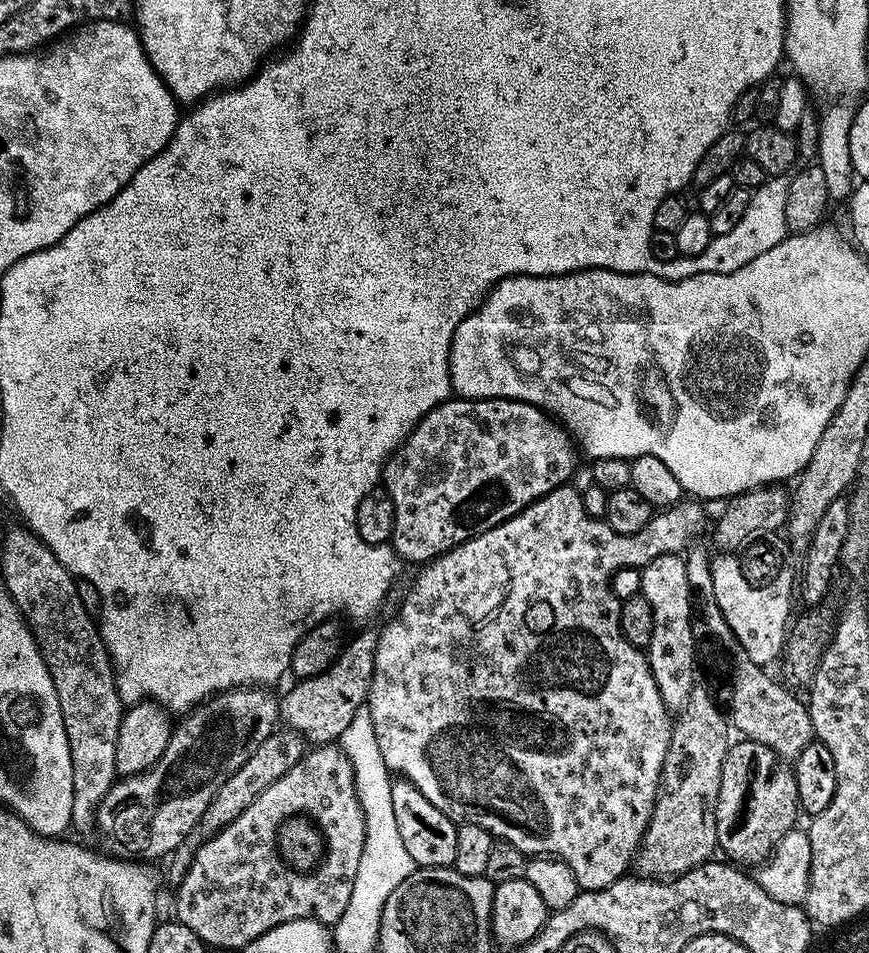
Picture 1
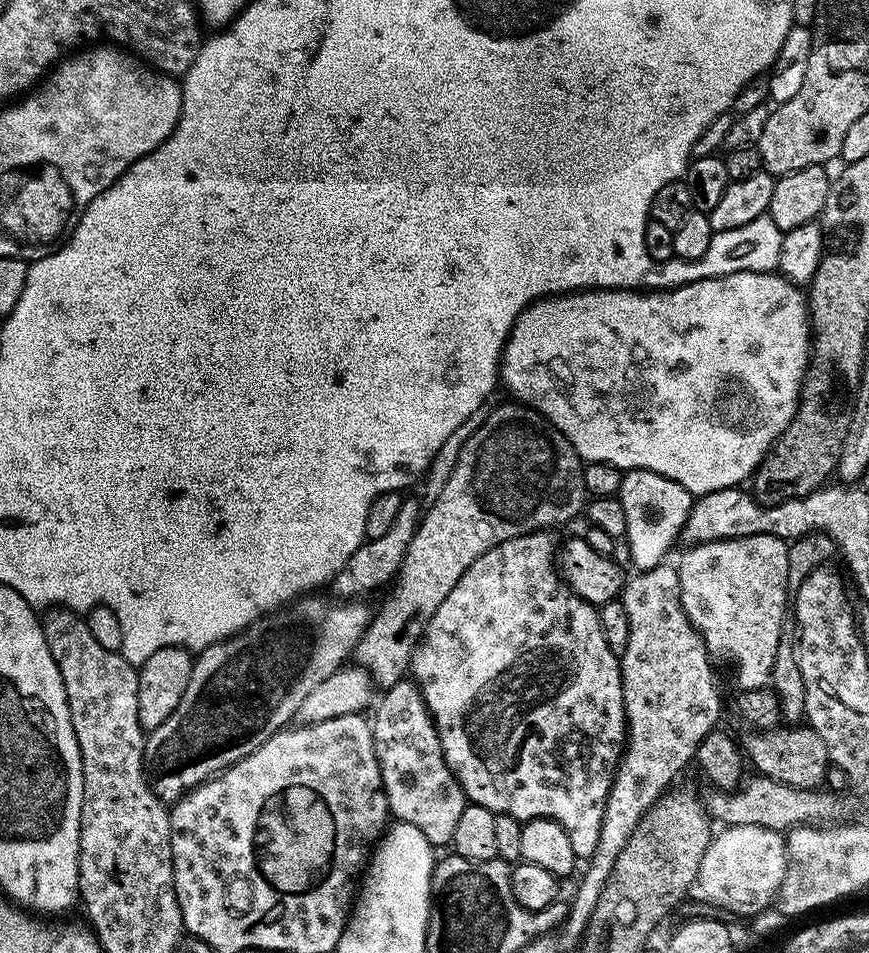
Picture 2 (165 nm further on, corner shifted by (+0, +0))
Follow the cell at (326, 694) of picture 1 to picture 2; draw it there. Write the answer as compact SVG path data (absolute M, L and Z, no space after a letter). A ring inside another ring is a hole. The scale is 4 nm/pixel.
M507 403L498 405L461 446L448 481L441 486L436 501L429 508L427 505L420 517L420 524L394 577L388 601L377 612L375 609L356 644L355 659L360 659L357 660L359 667L367 669L377 689L386 690L405 679L412 652L424 635L424 627L434 610L442 606L443 599L450 590L454 590L458 578L462 578L462 574L466 574L466 570L475 560L482 558L486 550L522 534L555 529L555 524L564 524L585 511L584 464L574 446L570 446L568 439L541 412L535 412L527 404Z

